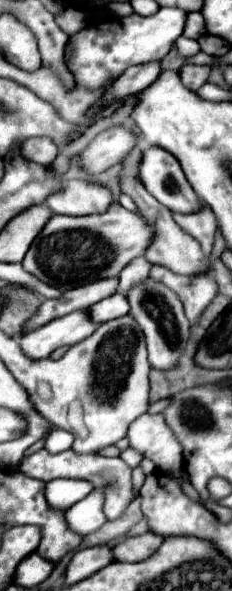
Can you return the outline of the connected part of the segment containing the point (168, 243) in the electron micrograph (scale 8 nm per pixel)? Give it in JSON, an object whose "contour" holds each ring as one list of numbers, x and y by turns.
{"contour":[[140,147,132,149,132,153,126,157,126,161,122,161,122,163,124,163,124,171,122,171,122,193,128,193,128,195,136,201,136,205,138,205,138,209,140,209,138,213,140,213,146,221,150,221,150,225,156,229,156,237,154,237,154,241,152,241,152,245,150,245,150,249,146,251,144,257,146,257,152,265,162,265,162,267,170,269,170,271,176,273,176,275,194,277,194,275,208,273,212,267,210,267,210,263,206,261,206,257,204,257,200,245,198,245,192,237,188,237,188,233,184,233,184,231,176,225,176,221,172,219,172,213,170,213,164,205,160,205,160,203,142,187,142,183,138,181,136,173,138,173,140,161,142,161,142,151,140,151]]}

